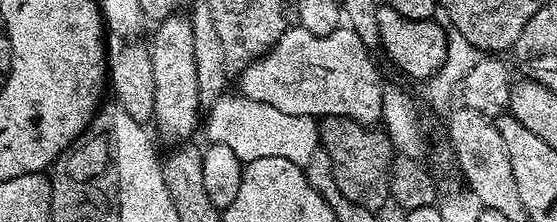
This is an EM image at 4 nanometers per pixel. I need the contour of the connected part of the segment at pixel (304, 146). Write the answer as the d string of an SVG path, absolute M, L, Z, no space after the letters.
M240 94L220 96L214 104L208 105L209 117L204 117L203 132L209 135L209 144L225 144L235 153L242 165L259 158L287 158L304 168L311 162L311 154L319 147L319 124L314 117L299 114L283 114L267 102L248 100Z

